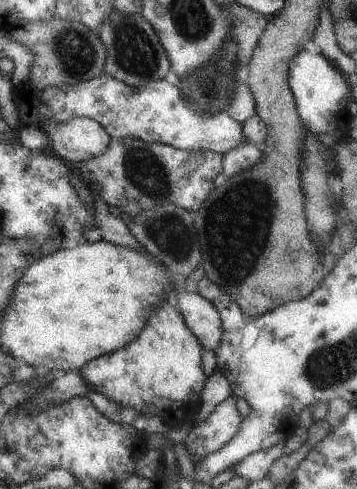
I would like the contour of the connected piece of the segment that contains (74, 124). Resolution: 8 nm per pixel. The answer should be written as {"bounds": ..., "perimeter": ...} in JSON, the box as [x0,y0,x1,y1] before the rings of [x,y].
{"bounds":[43,117,112,162],"perimeter":[[[87,117],[70,118],[64,123],[49,121],[43,126],[54,155],[67,162],[79,162],[99,156],[112,139],[96,121]]]}

